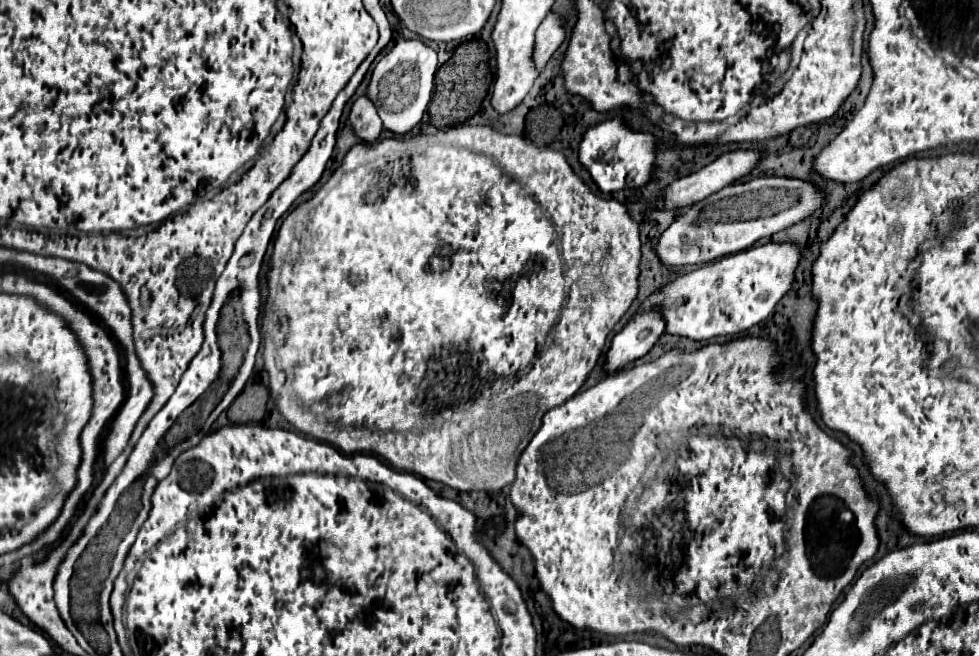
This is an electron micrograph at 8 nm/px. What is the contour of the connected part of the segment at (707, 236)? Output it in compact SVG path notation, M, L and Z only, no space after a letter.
M752 178L742 184L730 184L708 198L686 208L658 238L656 256L666 266L706 264L728 254L750 248L760 238L768 238L802 218L810 216L822 204L822 194L810 184L794 178Z

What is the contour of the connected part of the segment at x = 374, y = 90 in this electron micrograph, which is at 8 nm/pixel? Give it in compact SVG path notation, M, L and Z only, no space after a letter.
M398 40L394 48L380 58L366 88L366 96L374 102L376 112L384 122L384 130L396 136L406 136L422 120L432 98L436 64L436 50L422 40Z

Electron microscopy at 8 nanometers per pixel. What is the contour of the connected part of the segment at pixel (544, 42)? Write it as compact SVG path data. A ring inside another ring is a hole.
M548 14L544 18L544 22L540 24L540 28L536 30L536 46L534 46L534 54L532 54L532 60L534 60L534 68L536 72L540 74L546 66L546 62L550 60L550 56L554 54L554 50L562 44L564 40L564 22L560 16L556 14Z

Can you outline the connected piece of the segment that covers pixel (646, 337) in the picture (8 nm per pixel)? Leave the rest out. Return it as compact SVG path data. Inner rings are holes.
M640 314L628 322L628 326L614 336L610 350L606 352L604 372L616 374L626 364L642 358L654 342L664 332L664 322L660 322L660 314Z

